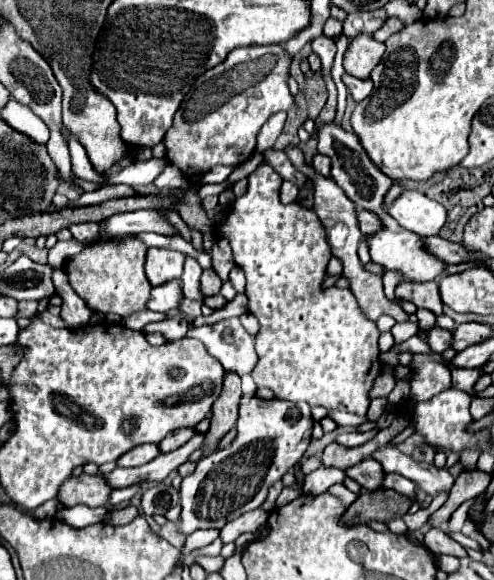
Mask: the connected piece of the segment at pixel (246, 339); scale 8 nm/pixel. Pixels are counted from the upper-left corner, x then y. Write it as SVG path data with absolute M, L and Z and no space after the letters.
M237 317L219 321L215 325L191 329L187 335L203 341L207 353L213 355L217 361L221 361L221 365L227 371L245 375L251 373L251 369L257 363L253 337L245 331L245 327Z

